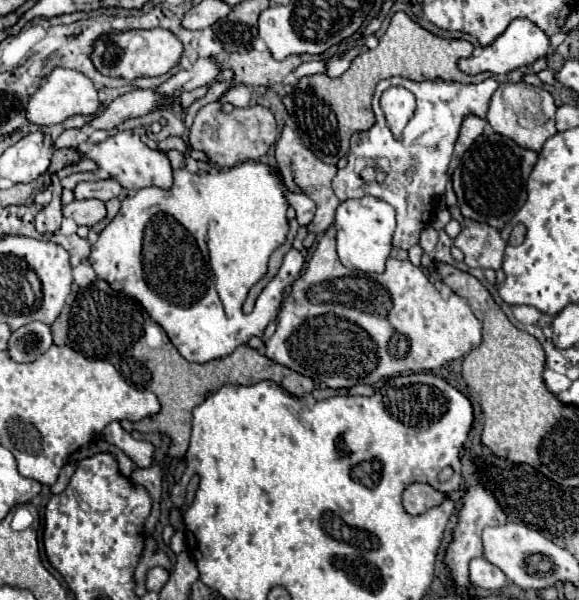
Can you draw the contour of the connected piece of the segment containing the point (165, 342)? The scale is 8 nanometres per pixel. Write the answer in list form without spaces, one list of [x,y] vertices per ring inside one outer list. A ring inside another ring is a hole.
[[[96,280],[92,286],[82,290],[70,310],[70,334],[68,342],[74,350],[82,352],[88,358],[108,360],[114,364],[120,374],[136,388],[150,390],[160,400],[160,414],[154,418],[144,418],[140,422],[128,422],[122,420],[122,428],[126,432],[138,430],[142,434],[148,432],[162,432],[170,436],[172,444],[168,448],[168,458],[184,458],[188,450],[188,438],[190,438],[190,426],[192,426],[192,410],[206,400],[206,394],[216,392],[224,384],[240,384],[250,386],[258,384],[262,380],[272,380],[280,384],[284,390],[288,390],[294,396],[306,396],[312,394],[314,382],[282,364],[272,362],[270,358],[258,354],[250,346],[238,346],[230,356],[218,358],[206,364],[190,364],[186,362],[180,352],[172,346],[172,342],[162,332],[162,346],[152,348],[146,342],[146,312],[138,302],[130,302],[128,296],[122,292],[114,292],[104,280]]]

